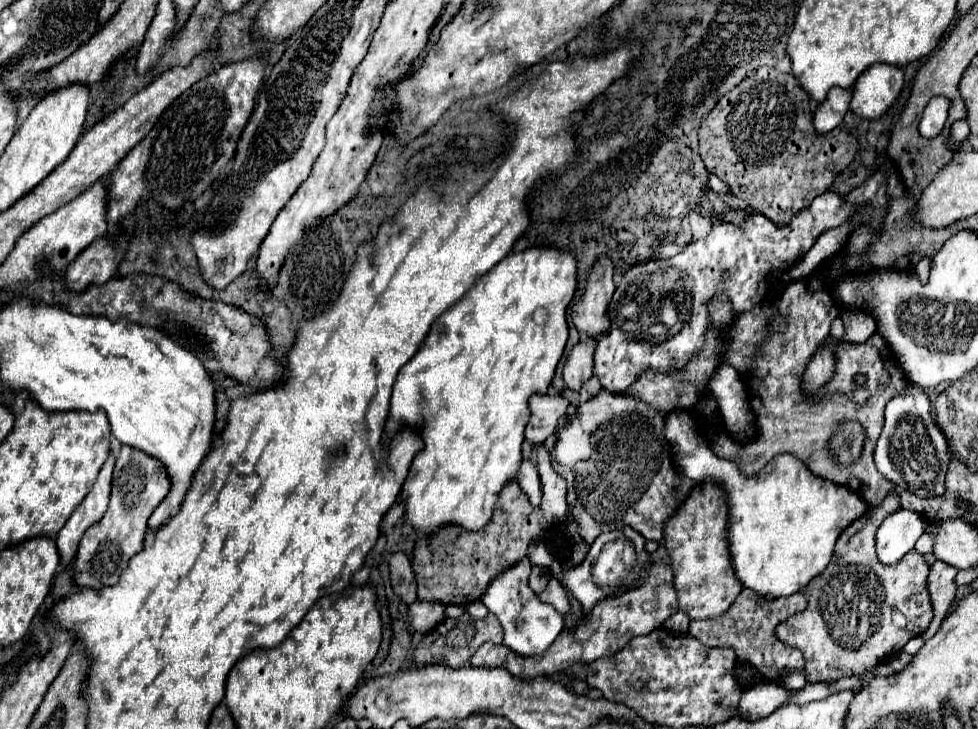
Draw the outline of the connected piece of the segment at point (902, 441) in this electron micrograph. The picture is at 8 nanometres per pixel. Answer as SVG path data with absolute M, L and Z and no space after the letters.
M907 384L907 388L891 398L885 406L885 428L875 448L875 462L883 476L893 484L907 488L919 498L933 498L945 494L945 476L949 470L947 438L935 426L931 402L923 388Z

